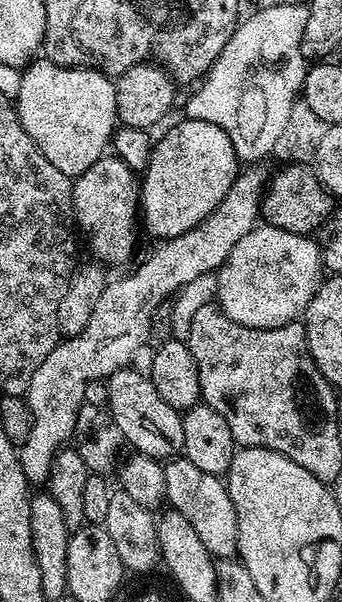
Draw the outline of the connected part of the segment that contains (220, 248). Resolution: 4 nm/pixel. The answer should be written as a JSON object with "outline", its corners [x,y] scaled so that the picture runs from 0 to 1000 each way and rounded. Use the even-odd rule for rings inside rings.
{"outline":[[[766,286],[699,291],[678,309],[667,309],[667,322],[643,329],[643,342],[632,342],[591,370],[538,389],[471,400],[459,407],[465,412],[395,452],[348,465],[325,463],[281,500],[281,515],[269,515],[257,542],[246,542],[228,558],[173,568],[152,588],[105,608],[105,621],[94,621],[70,659],[94,688],[94,721],[53,752],[58,774],[91,806],[123,807],[143,799],[158,757],[216,724],[225,684],[251,663],[263,633],[307,633],[330,618],[383,610],[389,598],[380,596],[415,576],[430,576],[433,542],[444,522],[456,522],[456,508],[488,503],[523,478],[585,462],[585,455],[635,453],[667,422],[678,422],[678,409],[749,377],[781,299],[781,287]]]}

